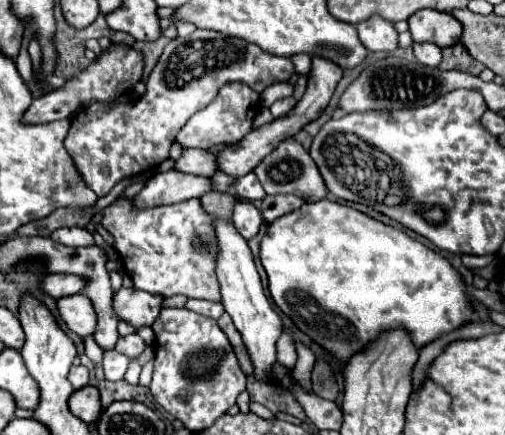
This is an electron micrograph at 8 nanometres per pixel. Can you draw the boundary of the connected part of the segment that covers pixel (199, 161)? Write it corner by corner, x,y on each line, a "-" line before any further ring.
183,150
183,156
175,162
175,170
183,174
193,174
193,176
213,176
217,170
215,154
209,154
205,150

